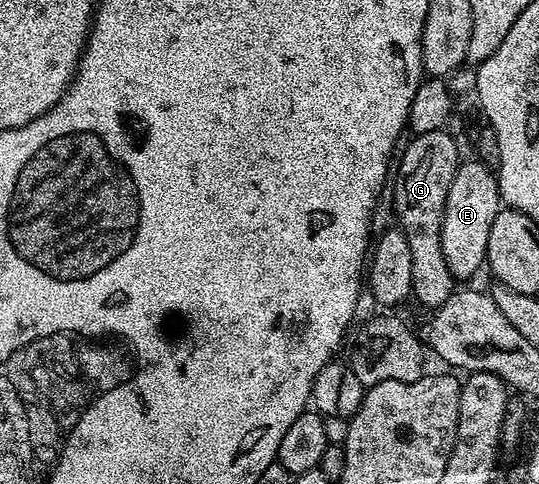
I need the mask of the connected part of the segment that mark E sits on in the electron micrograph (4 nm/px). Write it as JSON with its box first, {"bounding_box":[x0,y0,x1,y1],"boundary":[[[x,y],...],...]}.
{"bounding_box":[441,160,500,280],"boundary":[[[478,160],[460,161],[453,184],[449,184],[449,196],[445,200],[445,212],[441,220],[441,252],[445,252],[445,264],[449,264],[449,272],[457,280],[471,278],[479,269],[484,269],[489,228],[493,228],[493,220],[499,215],[500,209],[496,171]]]}

